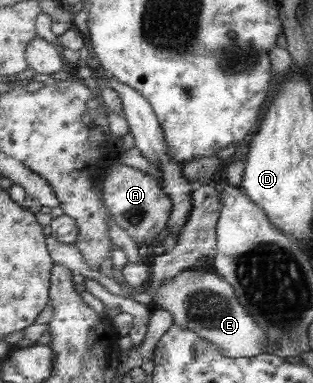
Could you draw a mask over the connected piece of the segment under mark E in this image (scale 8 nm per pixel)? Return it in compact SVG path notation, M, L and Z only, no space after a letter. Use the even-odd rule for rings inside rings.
M192 269L185 270L177 278L171 278L169 282L161 284L159 288L155 288L155 284L150 282L143 290L153 295L152 308L167 310L173 315L173 324L193 329L193 332L200 334L205 340L216 344L227 356L234 359L241 357L253 358L261 353L269 353L271 344L269 344L267 332L253 320L253 316L240 304L233 286L214 269L201 270L201 272L195 272Z

